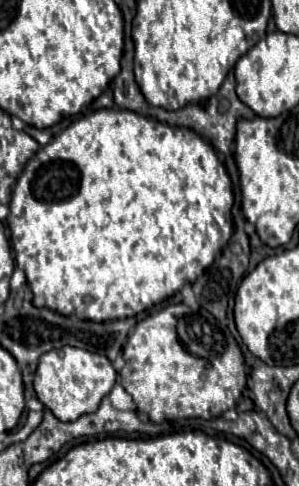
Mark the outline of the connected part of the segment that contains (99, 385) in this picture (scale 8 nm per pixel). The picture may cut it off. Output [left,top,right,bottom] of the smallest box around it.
[33,346,117,422]

